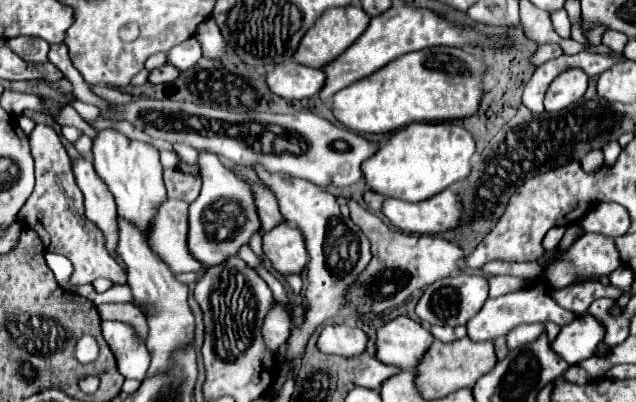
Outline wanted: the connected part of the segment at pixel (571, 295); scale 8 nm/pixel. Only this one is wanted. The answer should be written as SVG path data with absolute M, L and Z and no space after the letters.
M584 283L582 287L564 287L564 289L554 289L554 301L576 313L576 315L584 315L588 313L588 307L592 301L600 299L600 297L610 297L610 299L618 299L620 297L620 289L608 285L604 287L602 283Z

